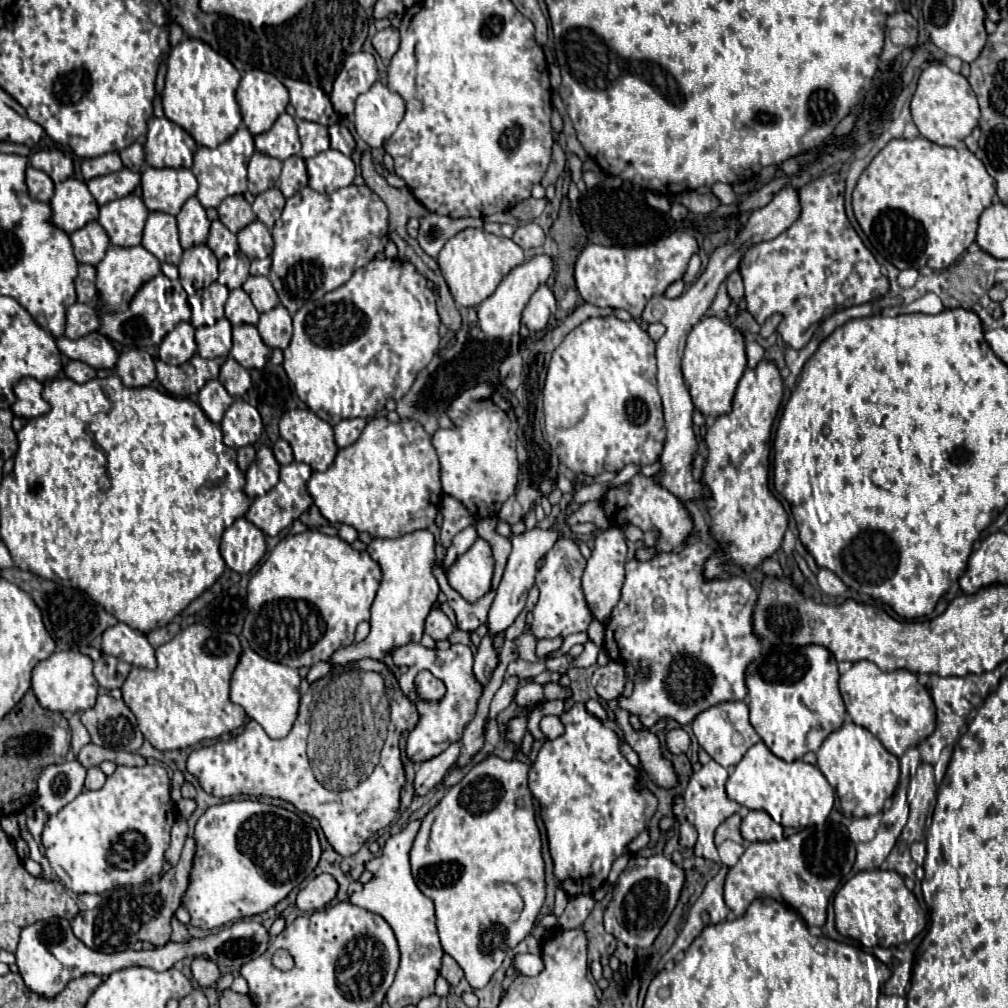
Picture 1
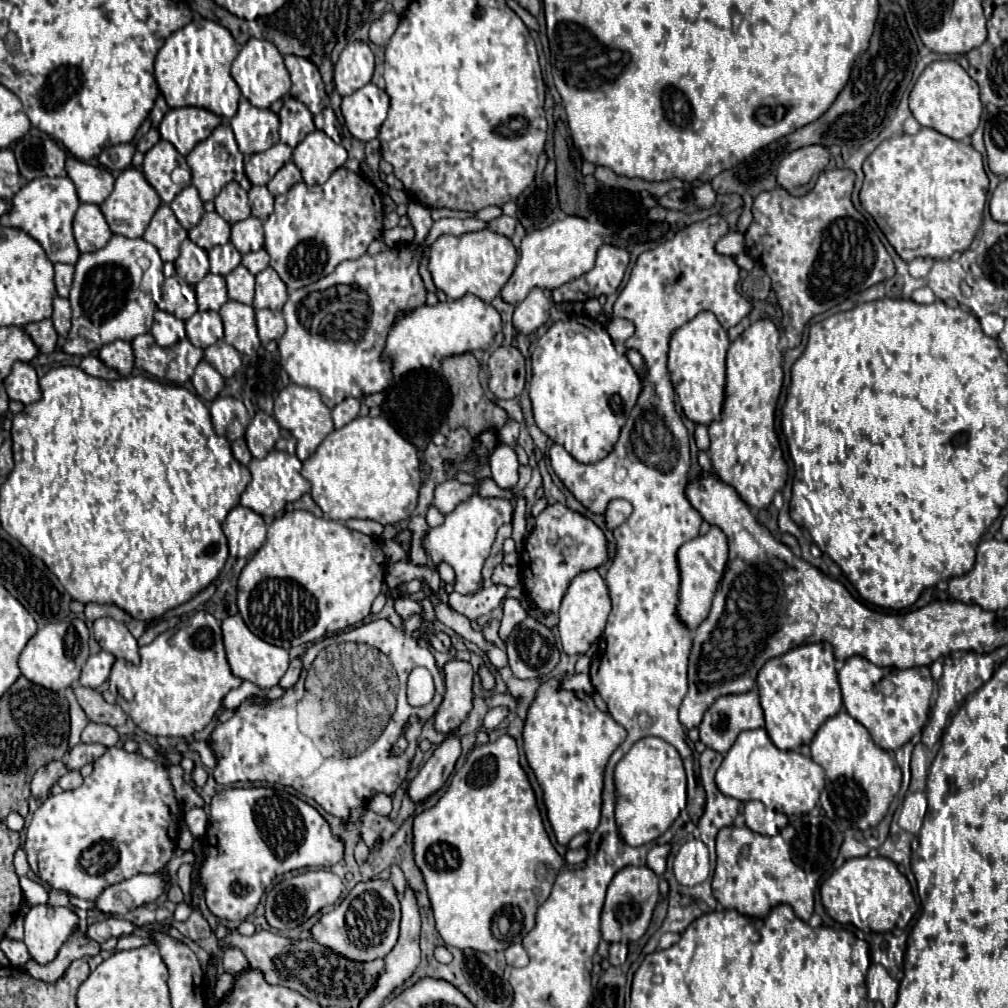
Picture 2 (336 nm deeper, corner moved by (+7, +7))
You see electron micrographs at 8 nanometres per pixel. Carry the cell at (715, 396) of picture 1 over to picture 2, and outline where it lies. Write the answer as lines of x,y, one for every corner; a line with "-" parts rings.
701,312
695,320
679,328
669,342
669,376
679,394
683,414
695,424
711,424
721,418
725,402
725,356
729,350
725,328
717,322
715,314

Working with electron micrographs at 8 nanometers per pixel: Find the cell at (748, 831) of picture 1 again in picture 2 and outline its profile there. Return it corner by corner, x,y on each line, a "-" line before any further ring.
745,802
745,824
758,834
773,837
789,824
788,817
775,810
767,809
763,802

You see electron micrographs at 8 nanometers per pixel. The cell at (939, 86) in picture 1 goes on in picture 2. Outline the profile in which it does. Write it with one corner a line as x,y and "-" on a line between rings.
937,60
937,62
931,62
917,78
909,94
909,108
921,126
933,128
953,140
961,140
975,132
981,118
983,104
979,100
977,82
959,66
959,62

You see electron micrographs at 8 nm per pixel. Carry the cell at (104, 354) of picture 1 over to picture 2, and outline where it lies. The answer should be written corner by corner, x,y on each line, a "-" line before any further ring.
41,320
41,322
35,322
35,324
27,324
25,332
31,336
31,340
37,344
37,348
43,354
51,354
57,348
57,332
55,332
51,320

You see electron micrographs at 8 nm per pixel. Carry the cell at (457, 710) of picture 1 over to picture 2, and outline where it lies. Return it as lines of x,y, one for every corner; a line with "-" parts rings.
447,660
445,670
445,698
435,714
435,730
449,734
469,714
473,706
473,692
471,692
471,678
469,668
473,668
465,660

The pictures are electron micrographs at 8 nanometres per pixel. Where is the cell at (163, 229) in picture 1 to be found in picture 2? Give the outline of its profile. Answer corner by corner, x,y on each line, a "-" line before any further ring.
161,204
143,238
159,250
163,262
173,262
179,256
181,242
187,238
187,230
181,228
171,208
167,204

